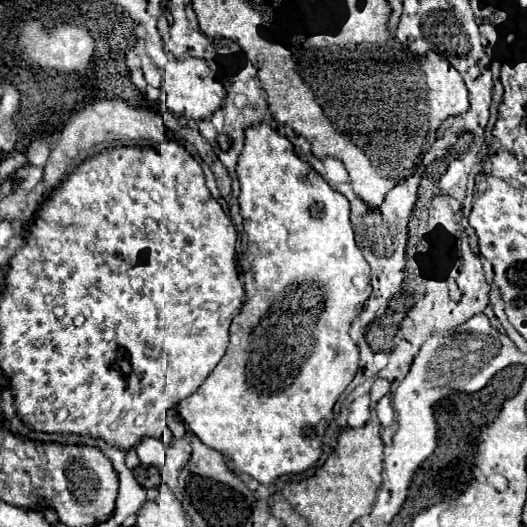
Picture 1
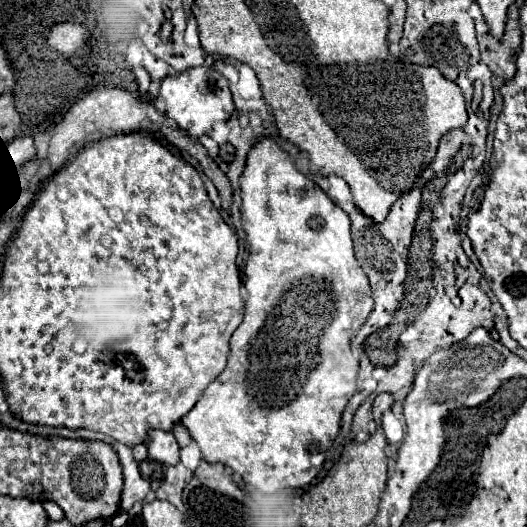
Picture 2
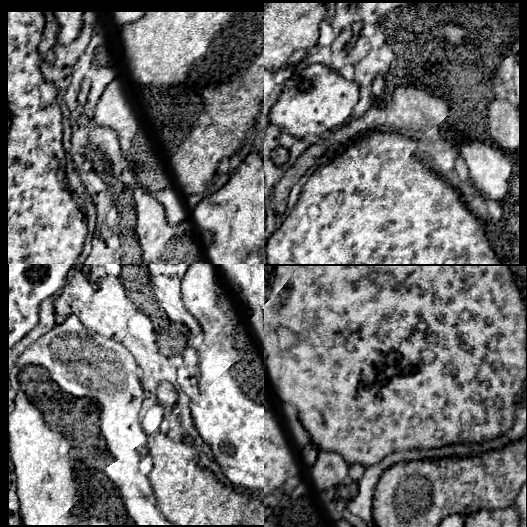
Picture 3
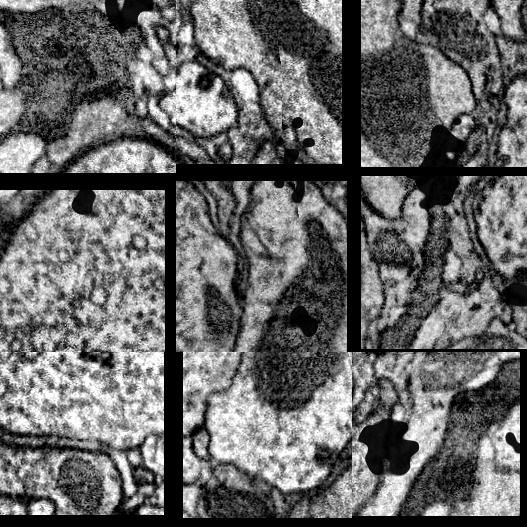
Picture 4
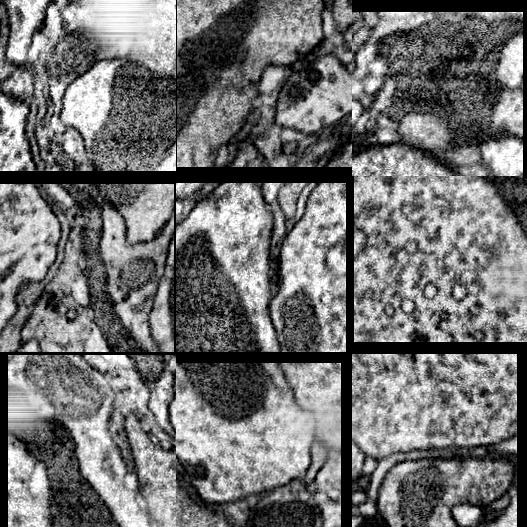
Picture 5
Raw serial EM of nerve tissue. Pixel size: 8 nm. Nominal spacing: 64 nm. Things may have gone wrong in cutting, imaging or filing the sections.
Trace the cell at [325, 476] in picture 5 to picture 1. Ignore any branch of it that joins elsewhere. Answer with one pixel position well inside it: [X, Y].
[153, 452]

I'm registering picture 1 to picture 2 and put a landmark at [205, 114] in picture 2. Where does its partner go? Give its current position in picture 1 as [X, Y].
[205, 103]

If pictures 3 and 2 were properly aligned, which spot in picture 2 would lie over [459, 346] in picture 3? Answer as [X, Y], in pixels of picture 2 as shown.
[53, 335]

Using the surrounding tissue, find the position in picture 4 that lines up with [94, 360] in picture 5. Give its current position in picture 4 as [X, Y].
[448, 344]

